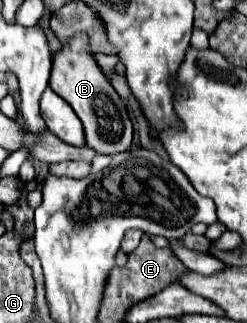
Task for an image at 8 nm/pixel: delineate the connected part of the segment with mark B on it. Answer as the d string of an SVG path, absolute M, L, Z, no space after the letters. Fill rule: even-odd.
M87 34L75 36L65 48L61 48L61 52L55 54L49 86L75 110L75 114L83 122L85 140L89 148L93 148L97 154L109 156L129 150L133 140L133 126L125 102L111 88L109 80L93 60L93 54L87 52Z

